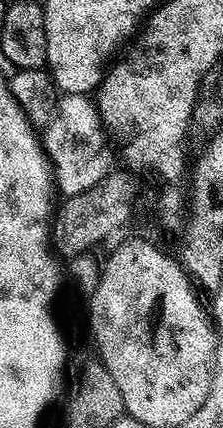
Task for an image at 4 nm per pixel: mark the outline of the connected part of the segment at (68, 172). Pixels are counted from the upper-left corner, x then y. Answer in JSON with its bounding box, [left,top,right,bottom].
[41,94,109,198]

